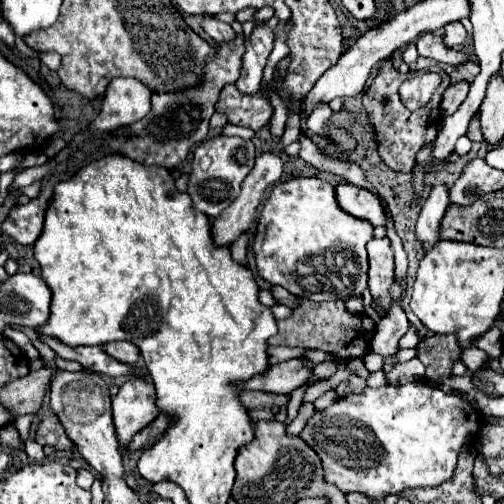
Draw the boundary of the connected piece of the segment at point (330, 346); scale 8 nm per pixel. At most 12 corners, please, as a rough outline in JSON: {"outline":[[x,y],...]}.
{"outline":[[301,300],[275,346],[365,354],[375,324],[343,300]]}

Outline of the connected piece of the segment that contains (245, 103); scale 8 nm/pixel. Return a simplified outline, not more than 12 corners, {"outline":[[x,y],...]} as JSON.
{"outline":[[221,90],[215,112],[229,124],[259,130],[273,114],[261,94]]}

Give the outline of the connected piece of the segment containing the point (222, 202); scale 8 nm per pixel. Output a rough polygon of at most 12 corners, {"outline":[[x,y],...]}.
{"outline":[[215,136],[195,150],[187,188],[217,218],[255,164],[251,140]]}

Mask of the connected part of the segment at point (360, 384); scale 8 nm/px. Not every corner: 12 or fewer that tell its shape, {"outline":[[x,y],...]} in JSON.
{"outline":[[351,376],[335,390],[339,396],[361,394],[367,388],[365,378]]}

